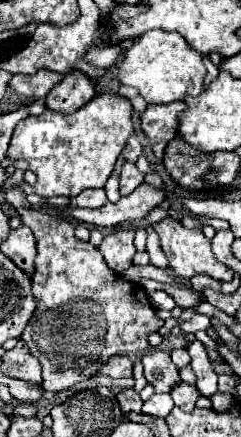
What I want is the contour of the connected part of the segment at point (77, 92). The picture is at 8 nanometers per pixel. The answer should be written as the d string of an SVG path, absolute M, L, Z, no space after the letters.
M72 71L58 83L58 87L54 87L48 93L46 105L48 109L70 113L70 111L84 107L94 97L96 97L94 79L90 79L82 71Z

